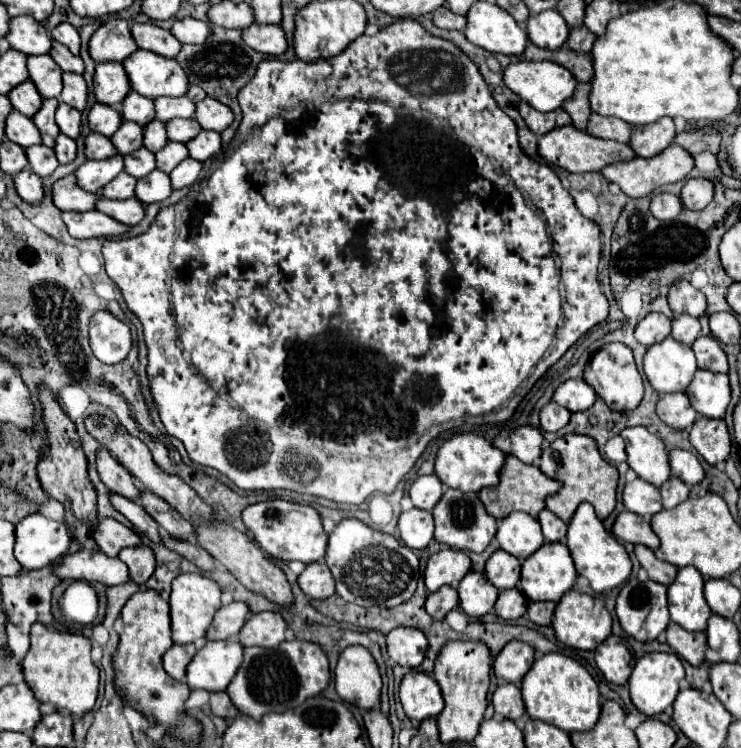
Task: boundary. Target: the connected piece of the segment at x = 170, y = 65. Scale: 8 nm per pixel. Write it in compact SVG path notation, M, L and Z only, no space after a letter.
M136 50L124 60L132 90L146 98L184 96L188 92L188 76L174 58L164 58L148 50Z

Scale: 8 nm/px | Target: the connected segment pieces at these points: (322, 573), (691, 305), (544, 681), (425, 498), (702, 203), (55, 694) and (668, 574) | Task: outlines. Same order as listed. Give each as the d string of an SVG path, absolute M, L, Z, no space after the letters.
M322 560L304 568L304 572L298 576L298 586L308 598L328 598L336 592L334 578Z
M688 280L676 282L668 292L668 304L674 316L678 314L690 314L694 318L700 318L706 310L706 296L696 290Z
M556 652L542 656L526 672L522 680L522 698L530 718L554 724L564 732L592 730L600 716L600 692L594 678L576 660Z
M434 474L432 476L420 476L410 486L408 494L410 494L416 508L432 510L438 504L438 500L442 498L442 484Z
M692 178L684 184L682 188L682 202L686 208L690 210L702 210L712 202L714 196L714 182L710 182L708 178Z
M34 624L30 630L30 650L22 662L28 688L40 702L54 704L60 712L82 718L90 712L98 698L98 668L90 660L90 640L82 634L48 630Z
M636 544L634 546L634 554L640 562L640 566L648 572L648 578L654 580L654 582L660 582L664 586L670 586L676 578L676 572L678 568L668 564L668 562L662 562L654 556L652 550L648 550L648 546L642 546L642 544Z

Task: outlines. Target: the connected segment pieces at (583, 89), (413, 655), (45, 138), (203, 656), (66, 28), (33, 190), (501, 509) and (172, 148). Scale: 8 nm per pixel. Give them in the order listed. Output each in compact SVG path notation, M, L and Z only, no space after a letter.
M578 84L574 96L570 100L566 100L564 106L562 106L572 116L572 124L578 130L584 130L586 128L588 118L592 114L590 104L588 104L588 96L590 96L590 84Z
M400 626L386 636L386 646L388 646L388 656L396 664L406 668L416 668L424 660L424 654L428 650L428 640L420 630Z
M46 98L40 112L32 118L34 124L38 126L40 134L42 134L42 142L48 146L48 148L54 148L54 142L56 142L56 136L60 134L58 130L58 124L54 120L54 112L58 108L58 100L56 98Z
M220 640L220 642L206 642L204 648L196 652L192 662L186 670L186 684L190 690L206 690L206 692L222 692L234 678L236 670L242 664L242 646L236 640Z
M58 24L50 34L56 42L68 46L70 52L74 52L74 56L80 54L80 36L78 36L78 30L72 24Z
M24 168L20 174L16 174L14 184L16 184L16 192L20 194L20 198L28 204L40 204L46 196L42 176L36 176L30 168Z
M506 456L506 462L498 474L500 482L492 488L482 488L478 492L482 504L486 506L486 512L494 518L504 518L512 512L528 512L532 518L538 518L538 512L544 508L544 498L550 494L556 494L560 490L560 482L544 476L538 466L524 464L514 456Z
M168 142L160 152L156 152L156 168L170 174L184 158L188 158L186 144Z

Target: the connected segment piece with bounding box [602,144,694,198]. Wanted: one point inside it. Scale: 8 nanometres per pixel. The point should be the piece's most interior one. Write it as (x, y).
(638, 177)

